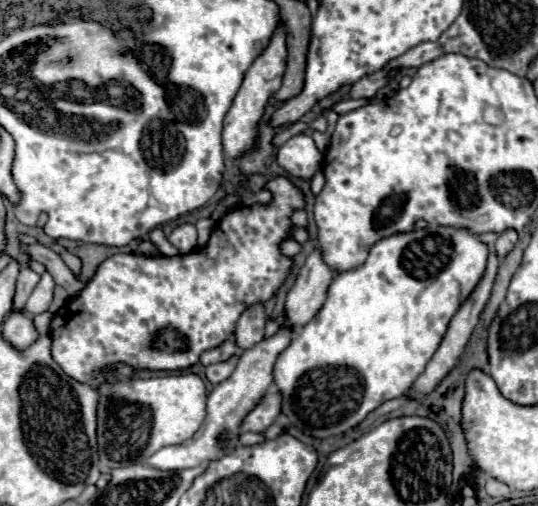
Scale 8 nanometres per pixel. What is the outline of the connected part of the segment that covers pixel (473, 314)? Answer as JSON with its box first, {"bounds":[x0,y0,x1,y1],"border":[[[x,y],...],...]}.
{"bounds":[410,251,500,399],"border":[[[490,251],[490,255],[488,255],[488,265],[486,265],[486,271],[484,271],[480,283],[474,287],[474,291],[468,295],[468,299],[460,305],[460,309],[456,311],[456,315],[450,319],[450,323],[448,323],[448,331],[446,331],[446,335],[444,335],[440,347],[436,349],[434,357],[430,359],[430,363],[428,363],[426,369],[424,369],[424,373],[416,379],[416,383],[414,383],[412,391],[410,391],[410,397],[412,397],[412,399],[414,399],[414,397],[420,397],[420,395],[426,395],[428,391],[432,391],[432,389],[444,379],[444,375],[454,367],[454,363],[458,361],[462,349],[466,347],[466,343],[468,343],[468,339],[470,339],[472,329],[476,327],[476,323],[478,323],[478,319],[480,319],[480,313],[482,313],[484,305],[488,303],[488,297],[490,297],[490,291],[492,291],[492,283],[494,283],[494,277],[496,277],[498,263],[500,263],[498,255],[496,255],[494,251]]]}

